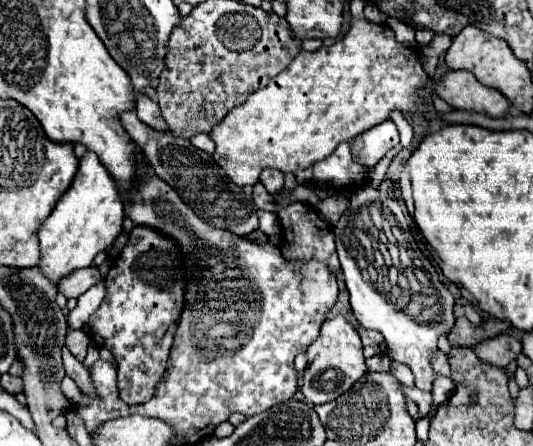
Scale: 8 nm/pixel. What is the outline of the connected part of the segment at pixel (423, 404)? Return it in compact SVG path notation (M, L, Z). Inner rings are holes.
M402 386L402 392L406 394L406 398L410 398L410 400L416 402L420 418L426 418L428 412L430 412L430 408L432 408L432 394L424 392L424 390L418 390L418 388L406 388L406 386Z

